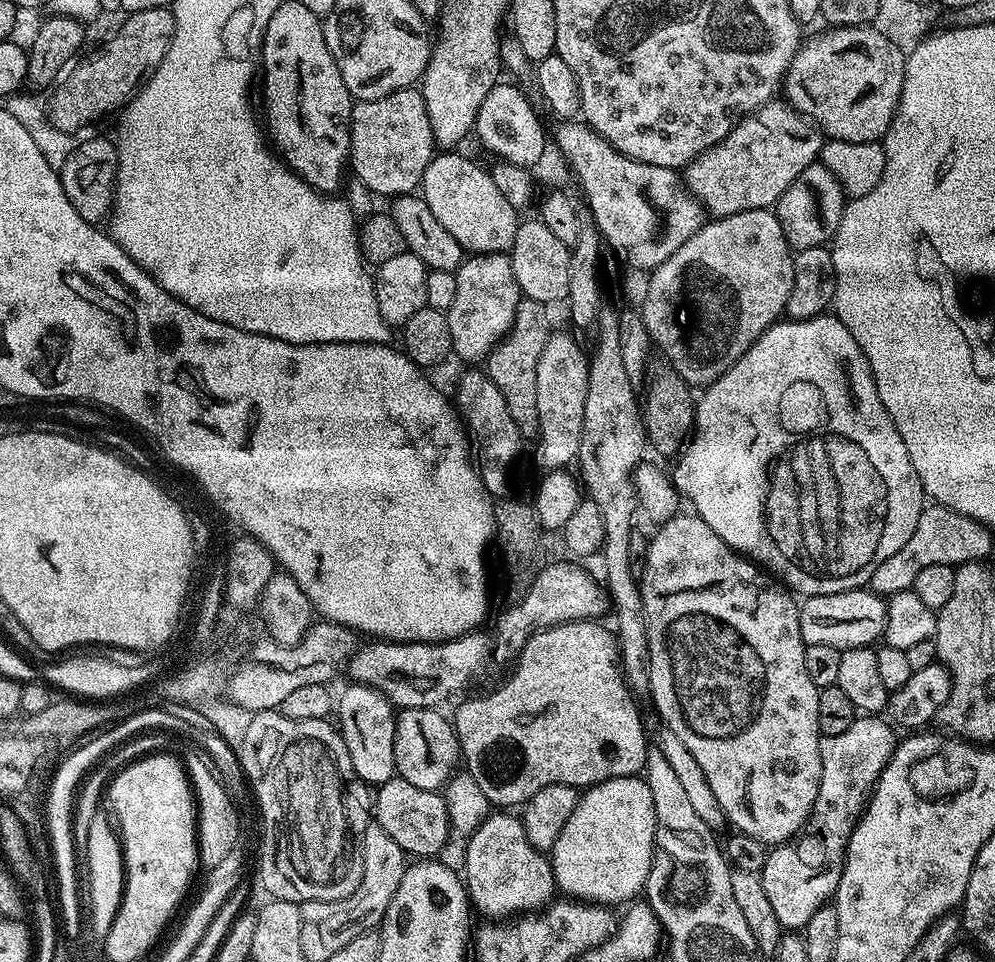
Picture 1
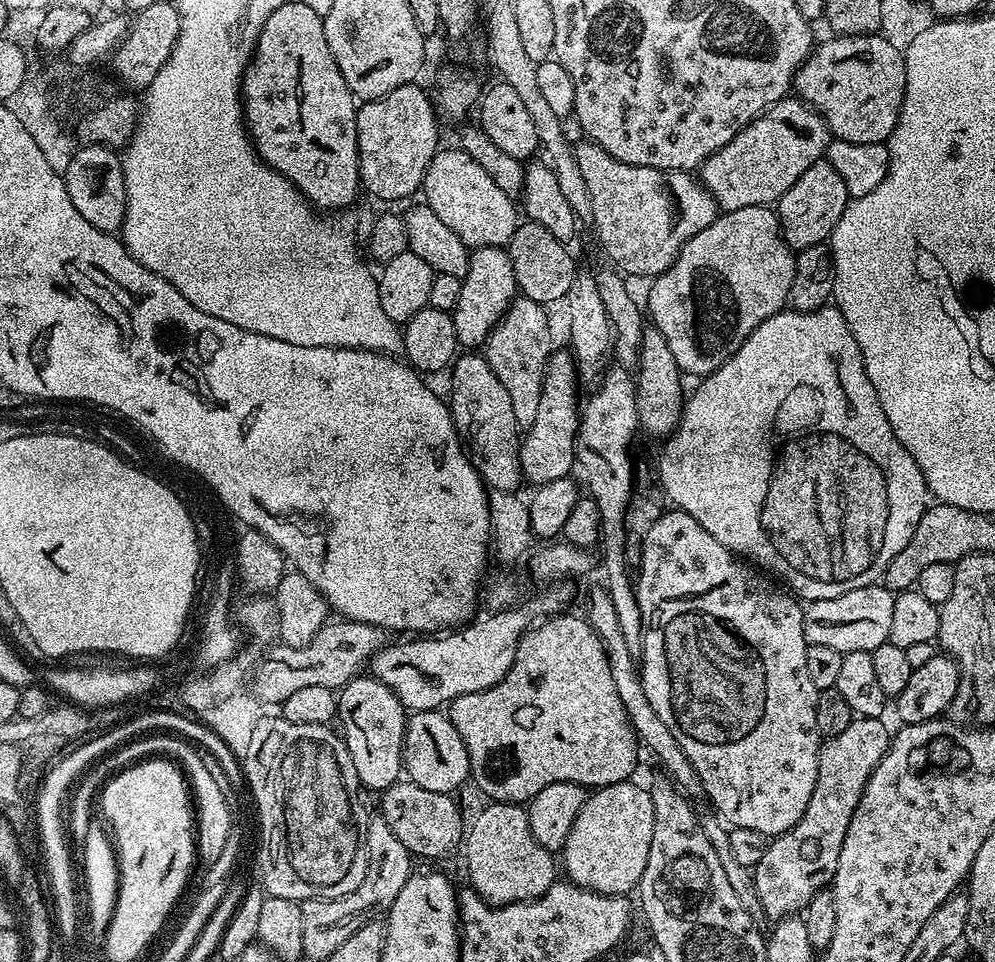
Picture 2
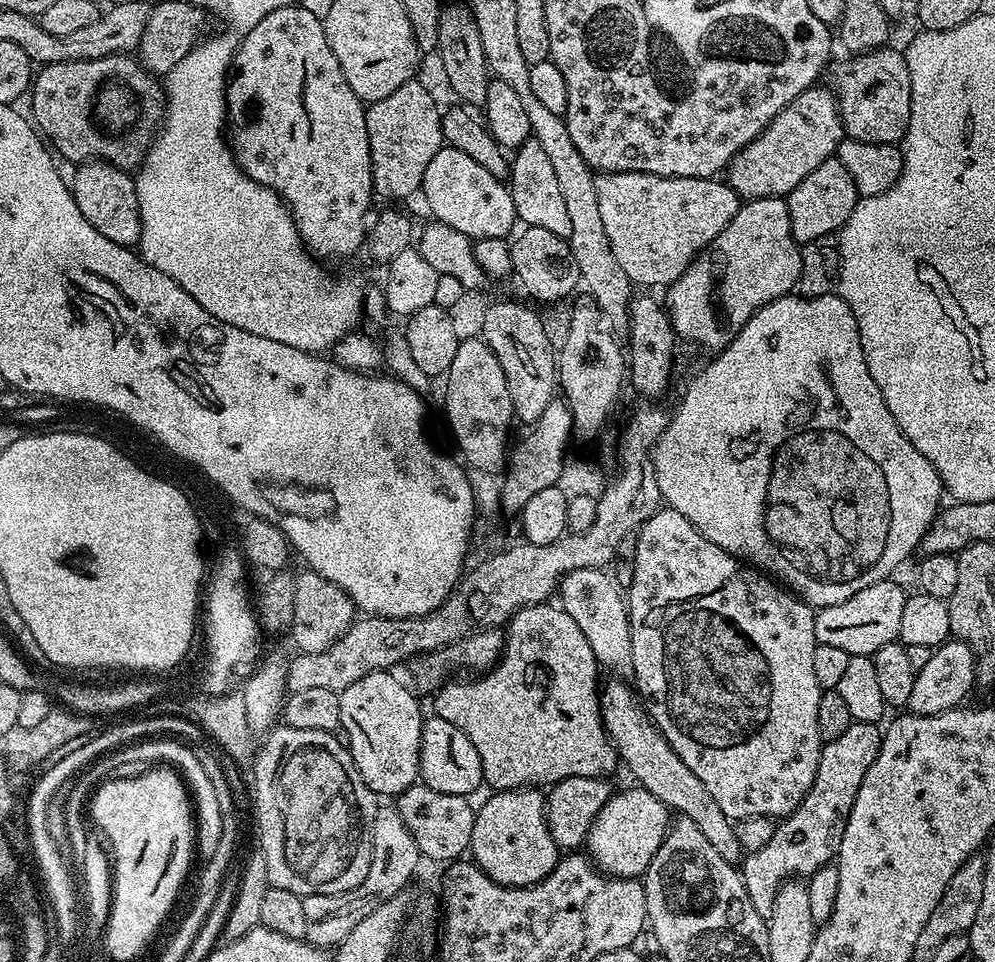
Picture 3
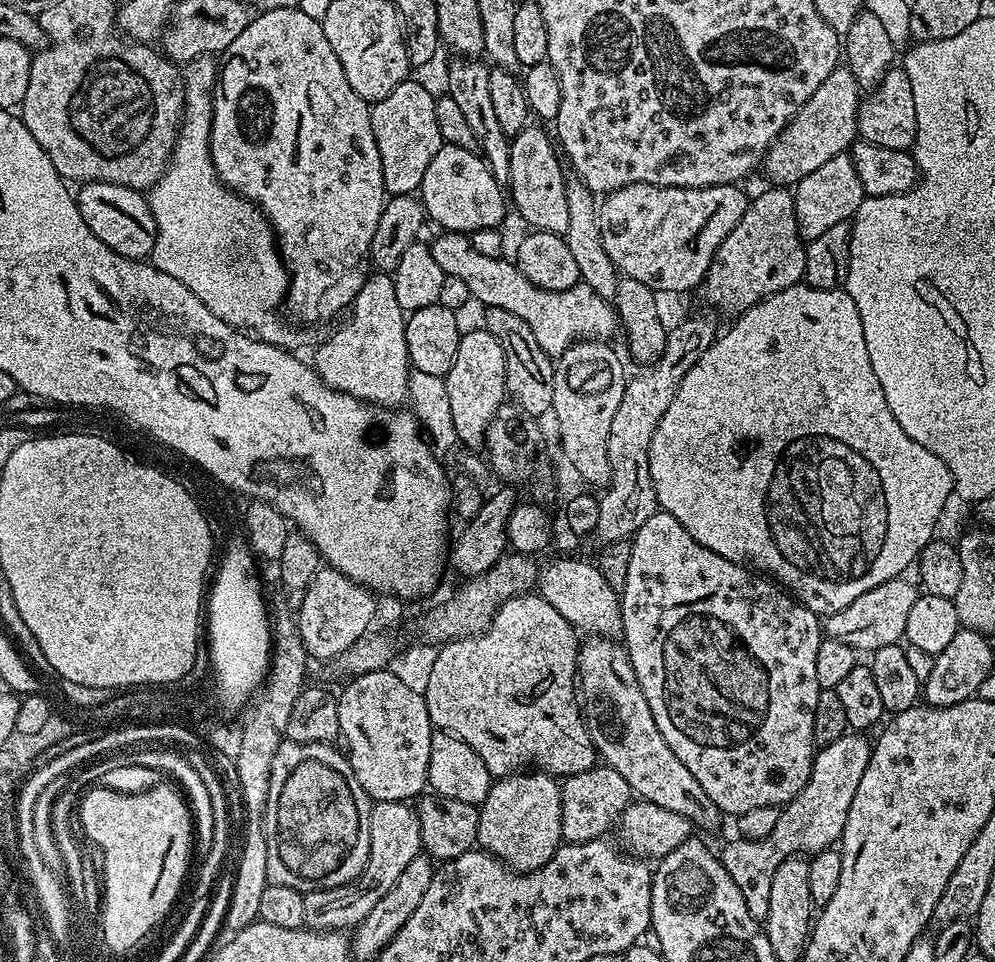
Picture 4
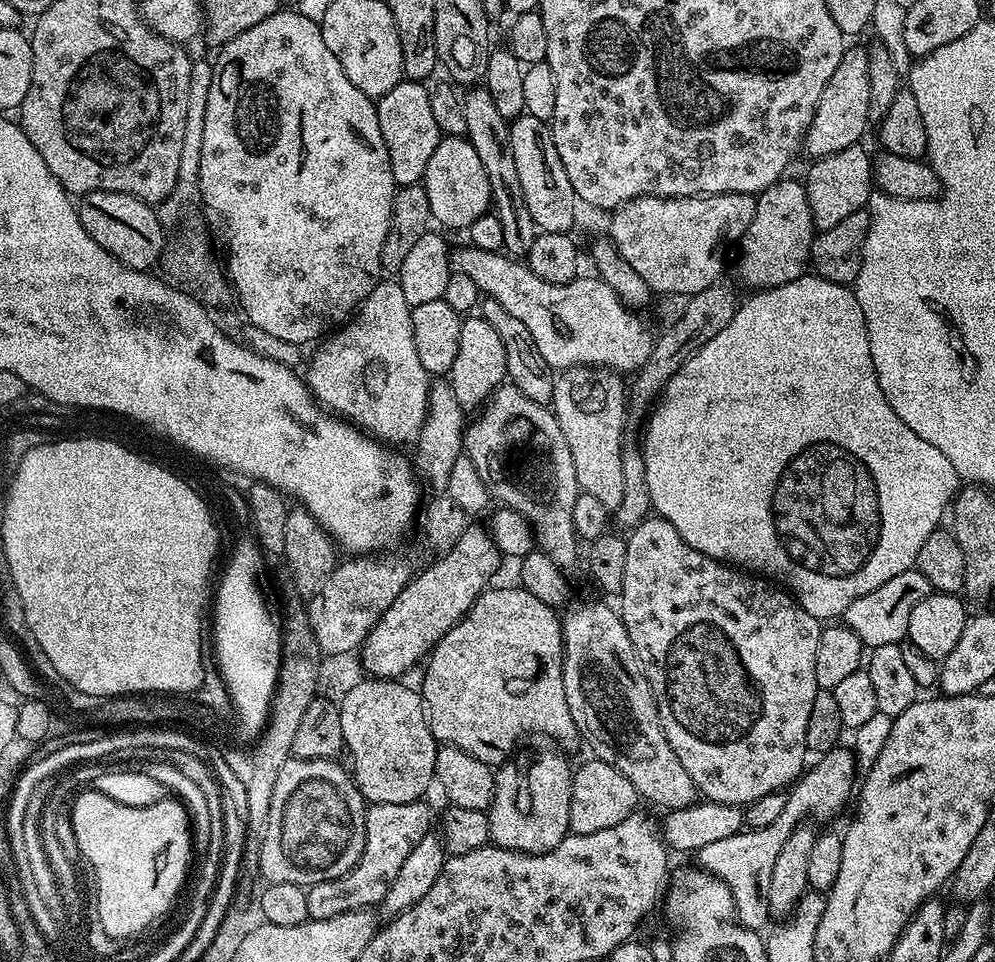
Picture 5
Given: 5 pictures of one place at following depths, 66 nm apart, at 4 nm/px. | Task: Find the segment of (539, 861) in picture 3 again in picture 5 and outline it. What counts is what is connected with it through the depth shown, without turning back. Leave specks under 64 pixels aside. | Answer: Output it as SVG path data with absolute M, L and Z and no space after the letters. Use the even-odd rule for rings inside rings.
M517 751L508 763L495 769L496 785L492 791L492 805L486 809L488 814L488 835L491 843L498 848L525 852L537 856L554 850L569 835L570 792L572 790L573 765L568 765L564 756L556 752Z

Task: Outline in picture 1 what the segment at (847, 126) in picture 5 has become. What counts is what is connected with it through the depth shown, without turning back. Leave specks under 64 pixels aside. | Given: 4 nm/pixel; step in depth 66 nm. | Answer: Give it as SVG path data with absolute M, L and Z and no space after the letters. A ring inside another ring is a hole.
M773 98L755 112L739 117L726 138L695 156L683 169L682 184L696 203L702 206L703 211L712 212L708 214L716 218L746 210L772 208L786 186L790 186L790 182L794 182L794 178L798 178L806 166L817 163L821 143L821 133L805 117L789 108L783 99Z

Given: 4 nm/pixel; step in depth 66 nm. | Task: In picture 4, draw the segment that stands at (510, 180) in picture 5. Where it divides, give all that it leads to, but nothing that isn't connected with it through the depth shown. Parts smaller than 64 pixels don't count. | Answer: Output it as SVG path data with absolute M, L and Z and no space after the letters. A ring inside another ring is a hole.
M456 58L456 61L448 68L446 94L450 98L454 98L454 103L462 109L462 115L466 117L470 130L474 130L479 151L496 181L501 186L507 185L510 178L510 146L512 141L502 130L502 126L498 126L498 117L494 114L494 105L490 99L489 65L480 58Z

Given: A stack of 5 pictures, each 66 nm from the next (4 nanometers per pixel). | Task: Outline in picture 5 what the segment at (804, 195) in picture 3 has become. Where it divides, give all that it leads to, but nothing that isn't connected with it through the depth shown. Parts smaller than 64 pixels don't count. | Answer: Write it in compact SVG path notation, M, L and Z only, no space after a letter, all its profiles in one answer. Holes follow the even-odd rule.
M855 144L846 146L846 150L821 156L813 163L816 165L809 170L808 180L805 179L803 185L810 202L813 225L820 232L830 230L830 226L838 226L842 218L861 211L867 205L869 196L874 192L872 161L864 146Z

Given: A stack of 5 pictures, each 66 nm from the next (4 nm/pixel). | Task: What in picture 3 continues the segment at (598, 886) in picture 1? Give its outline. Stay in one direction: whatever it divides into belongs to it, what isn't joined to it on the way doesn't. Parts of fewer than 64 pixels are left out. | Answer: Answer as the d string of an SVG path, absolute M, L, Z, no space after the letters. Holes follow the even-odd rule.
M631 787L625 792L617 791L606 806L602 806L598 818L594 818L590 826L586 841L586 852L592 863L605 876L621 876L623 880L643 877L658 846L662 846L670 823L670 809L661 800L654 798L654 794L645 788Z

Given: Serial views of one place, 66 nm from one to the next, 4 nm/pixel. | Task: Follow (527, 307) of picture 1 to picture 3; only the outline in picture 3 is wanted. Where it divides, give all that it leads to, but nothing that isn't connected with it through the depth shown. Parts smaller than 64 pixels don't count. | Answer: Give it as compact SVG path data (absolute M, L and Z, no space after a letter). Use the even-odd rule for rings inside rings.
M500 300L485 310L478 332L501 363L515 419L535 425L558 388L558 356L543 322L530 309L512 300Z

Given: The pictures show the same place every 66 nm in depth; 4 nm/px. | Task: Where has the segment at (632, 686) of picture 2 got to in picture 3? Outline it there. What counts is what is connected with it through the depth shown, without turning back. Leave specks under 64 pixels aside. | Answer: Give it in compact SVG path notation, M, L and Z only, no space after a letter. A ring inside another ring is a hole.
M601 568L574 570L566 574L558 589L559 607L564 609L574 622L578 622L578 630L586 634L586 640L594 650L597 663L605 670L610 670L617 679L630 680L633 674L633 640L629 628L627 601L623 591Z

